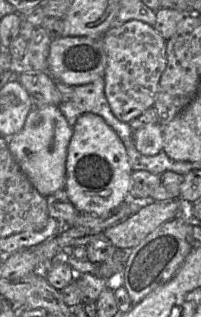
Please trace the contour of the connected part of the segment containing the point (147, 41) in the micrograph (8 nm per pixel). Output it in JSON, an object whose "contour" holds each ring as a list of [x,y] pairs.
{"contour":[[[129,20],[110,28],[103,35],[102,42],[107,55],[103,75],[105,95],[115,117],[129,123],[154,106],[159,81],[167,64],[167,40],[153,26],[140,20]]]}

